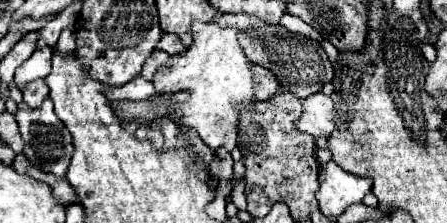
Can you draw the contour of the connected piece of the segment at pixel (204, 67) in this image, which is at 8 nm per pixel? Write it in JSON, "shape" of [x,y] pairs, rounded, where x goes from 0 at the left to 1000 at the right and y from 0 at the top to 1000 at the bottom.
{"shape":[[[436,94],[436,103],[432,103],[432,202],[418,220],[414,247],[387,247],[383,283],[374,283],[374,300],[360,309],[360,318],[347,336],[347,399],[360,408],[360,426],[383,435],[383,426],[391,426],[396,408],[423,408],[423,417],[427,417],[423,444],[418,444],[409,471],[387,471],[387,498],[374,507],[374,516],[378,516],[383,534],[396,534],[396,543],[405,552],[405,570],[427,570],[427,578],[436,578],[436,587],[445,596],[445,614],[450,614],[477,677],[485,677],[490,659],[503,659],[508,677],[521,677],[521,668],[530,659],[530,587],[535,587],[535,489],[530,489],[530,471],[539,471],[539,480],[557,480],[557,471],[566,471],[566,462],[575,453],[575,444],[570,444],[570,381],[575,381],[575,363],[570,363],[570,327],[566,327],[566,309],[562,309],[562,274],[553,265],[548,229],[539,229],[539,202],[535,202],[535,184],[530,184],[530,157],[535,157],[535,130],[517,130],[517,121],[503,130],[503,121],[490,121],[490,103],[481,103],[481,94],[472,94],[472,103]]]}

